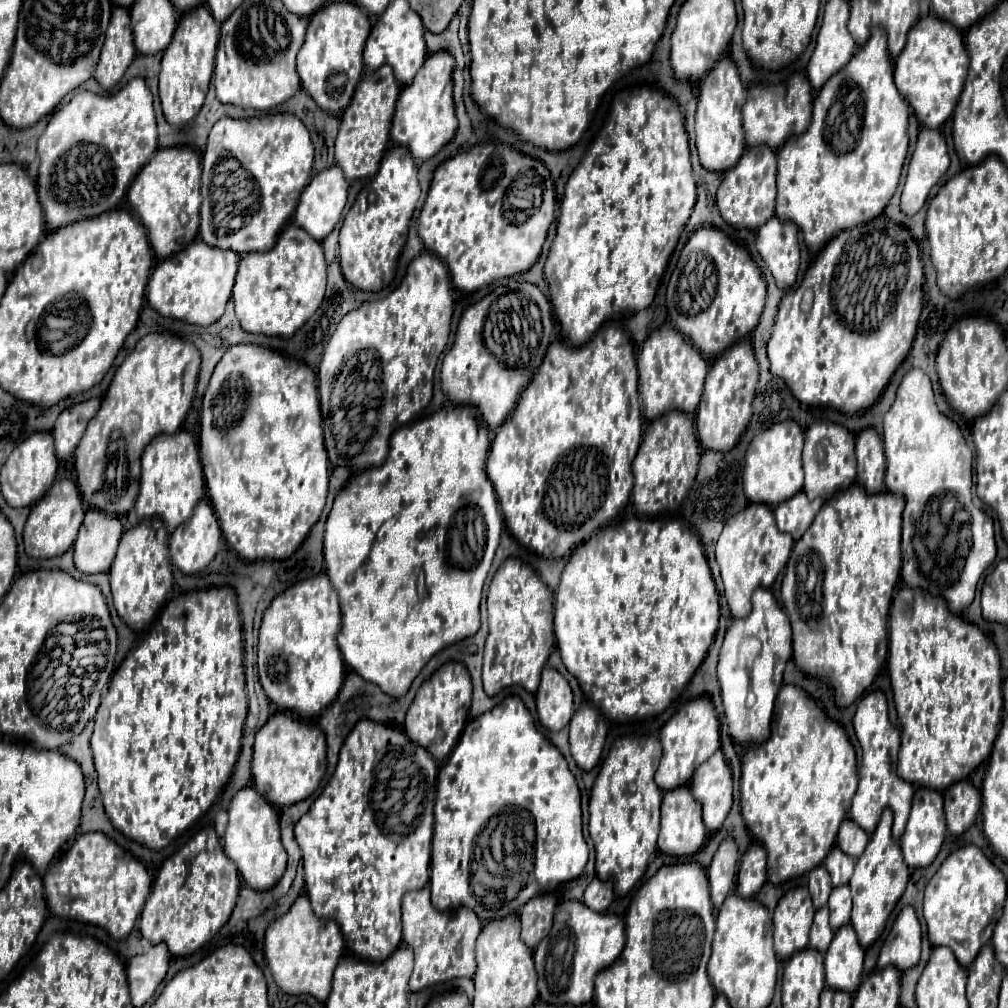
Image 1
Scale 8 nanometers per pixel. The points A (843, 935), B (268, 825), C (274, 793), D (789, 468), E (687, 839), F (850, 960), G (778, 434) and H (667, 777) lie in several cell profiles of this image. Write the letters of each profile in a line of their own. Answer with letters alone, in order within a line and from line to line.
A F
B
C
D G
E
H

